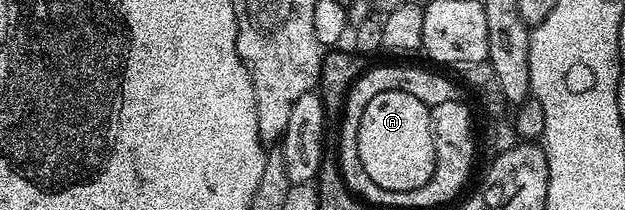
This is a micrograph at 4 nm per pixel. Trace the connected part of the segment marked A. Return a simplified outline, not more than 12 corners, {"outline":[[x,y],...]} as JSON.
{"outline":[[384,91],[364,108],[359,155],[388,191],[432,178],[430,106]]}

